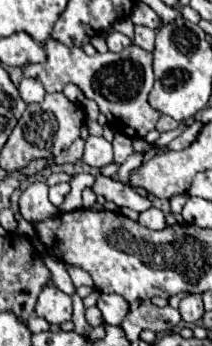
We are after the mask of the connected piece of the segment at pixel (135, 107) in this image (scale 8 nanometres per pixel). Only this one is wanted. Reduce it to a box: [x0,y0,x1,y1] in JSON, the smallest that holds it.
[22,39,160,139]

